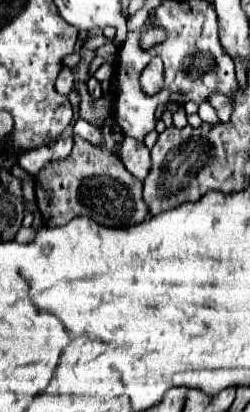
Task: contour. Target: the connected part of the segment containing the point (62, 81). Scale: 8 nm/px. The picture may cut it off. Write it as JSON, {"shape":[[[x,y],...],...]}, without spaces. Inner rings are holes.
{"shape":[[[63,67],[61,69],[61,73],[59,73],[59,77],[57,77],[57,91],[59,93],[69,93],[71,89],[73,89],[73,73],[71,73],[71,69],[69,67]]]}

